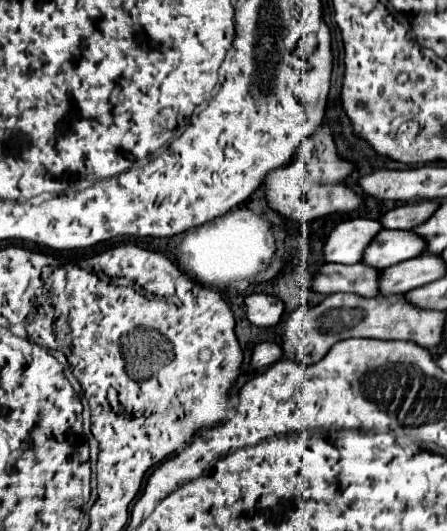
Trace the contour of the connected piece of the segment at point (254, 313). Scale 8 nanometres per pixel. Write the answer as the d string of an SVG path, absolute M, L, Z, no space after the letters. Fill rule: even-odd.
M250 294L246 296L244 302L246 302L246 318L250 320L250 324L258 328L276 326L284 310L282 300L268 294Z

